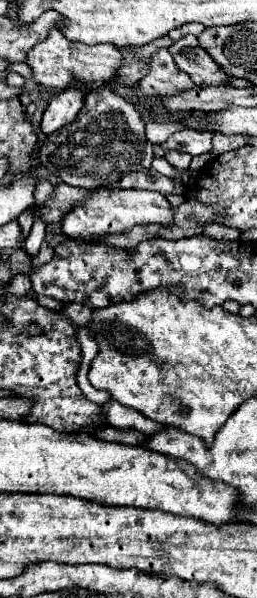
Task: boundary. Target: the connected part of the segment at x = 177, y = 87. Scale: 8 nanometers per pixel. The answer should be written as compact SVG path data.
M165 48L165 50L157 50L151 56L147 76L131 84L129 88L141 96L165 96L165 94L175 94L193 86L195 84L191 82L191 78L185 72L181 72L173 62L169 48Z

